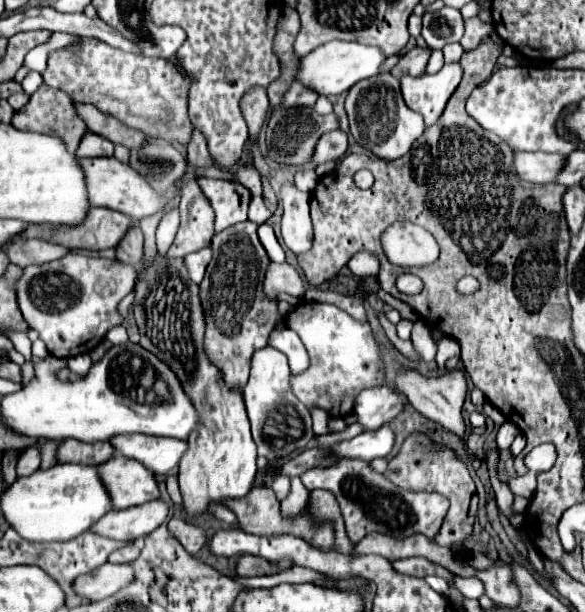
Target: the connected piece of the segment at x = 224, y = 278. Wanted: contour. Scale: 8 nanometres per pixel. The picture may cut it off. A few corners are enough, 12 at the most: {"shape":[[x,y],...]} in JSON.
{"shape":[[257,225],[215,233],[199,285],[203,347],[243,389],[281,321]]}

